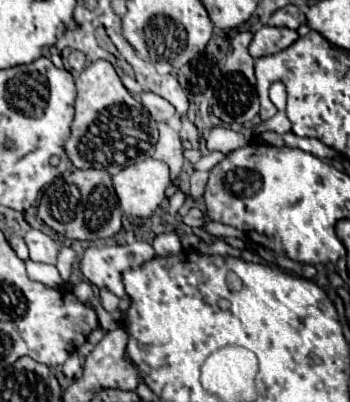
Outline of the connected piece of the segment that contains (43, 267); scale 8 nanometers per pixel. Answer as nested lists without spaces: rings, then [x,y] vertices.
[[[27,262],[27,274],[29,274],[29,278],[31,280],[37,280],[37,282],[41,282],[41,284],[45,284],[45,286],[51,286],[51,288],[55,288],[55,290],[59,290],[59,288],[63,288],[63,278],[59,276],[59,270],[55,268],[55,266],[51,266],[51,264],[39,264],[39,262]]]

